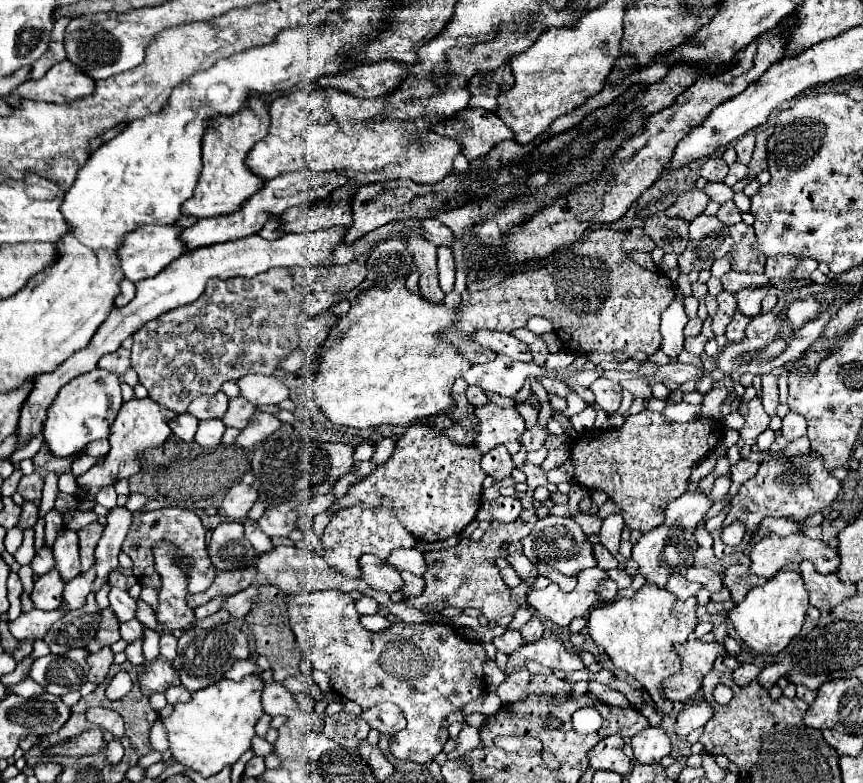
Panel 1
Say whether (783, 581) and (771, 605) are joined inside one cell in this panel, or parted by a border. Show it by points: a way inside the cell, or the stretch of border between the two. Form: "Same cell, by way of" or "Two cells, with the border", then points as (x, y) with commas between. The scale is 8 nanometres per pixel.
Same cell, by way of (772, 593)

